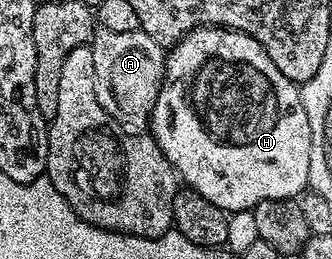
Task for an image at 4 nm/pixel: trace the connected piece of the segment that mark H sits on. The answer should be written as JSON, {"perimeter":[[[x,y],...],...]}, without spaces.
{"perimeter":[[[214,26],[192,28],[178,44],[166,53],[165,75],[151,111],[149,132],[156,146],[162,150],[165,158],[174,166],[178,179],[186,187],[201,194],[201,198],[209,198],[209,202],[213,202],[213,206],[222,208],[228,214],[254,210],[257,205],[266,200],[289,200],[298,197],[308,187],[307,179],[309,178],[311,127],[309,126],[309,114],[305,114],[305,106],[301,102],[299,89],[300,85],[285,78],[285,74],[281,74],[281,70],[277,70],[277,66],[273,66],[269,54],[265,54],[263,47],[252,36],[246,36],[244,32],[233,32],[230,28]]]}

